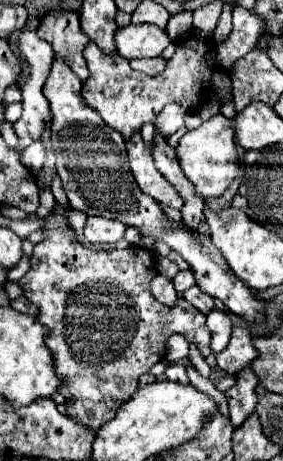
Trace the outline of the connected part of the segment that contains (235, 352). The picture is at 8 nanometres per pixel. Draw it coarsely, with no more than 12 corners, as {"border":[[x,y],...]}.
{"border":[[233,328],[217,366],[237,374],[257,358],[247,328]]}

